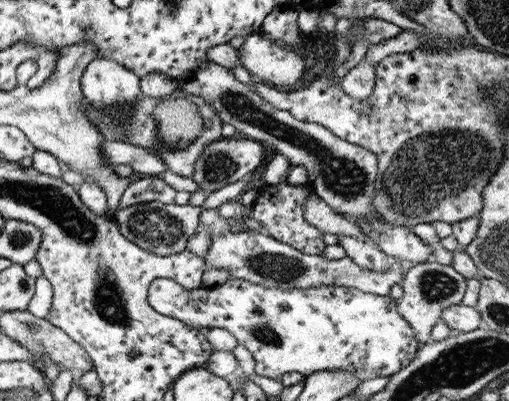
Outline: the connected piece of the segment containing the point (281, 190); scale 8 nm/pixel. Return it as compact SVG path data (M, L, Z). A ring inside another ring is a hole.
M286 181L272 185L264 185L258 192L251 207L251 218L258 222L264 233L280 243L289 245L292 249L306 255L318 255L324 249L323 233L310 222L304 220L304 201L310 193L310 185L300 184L291 186Z

